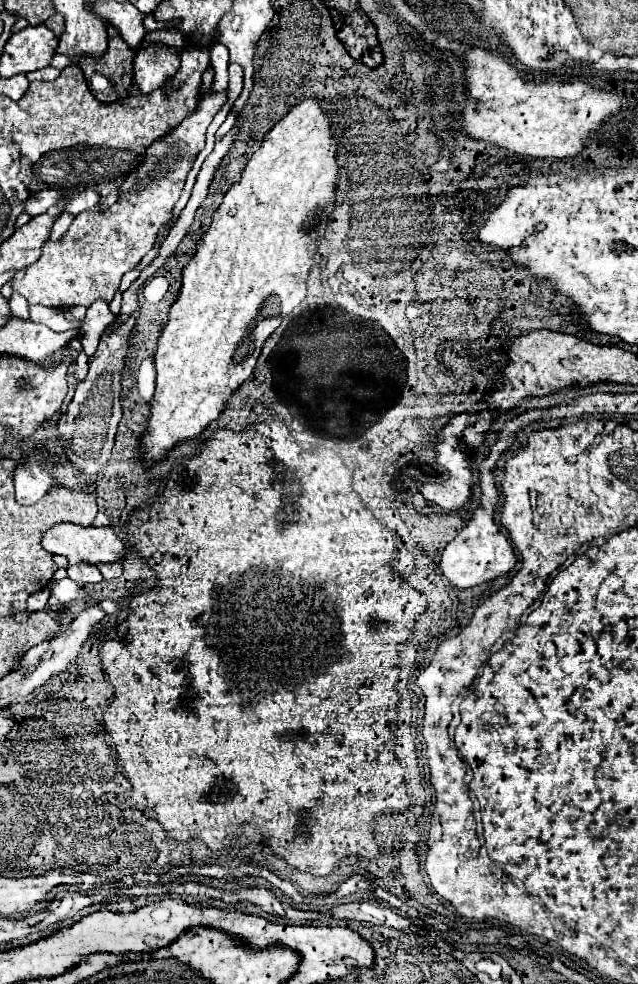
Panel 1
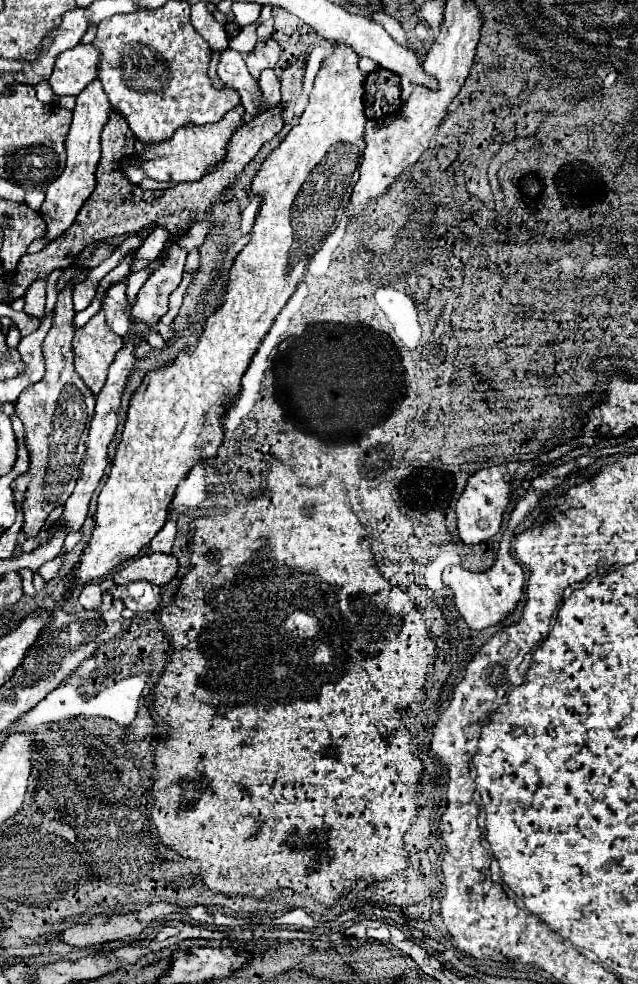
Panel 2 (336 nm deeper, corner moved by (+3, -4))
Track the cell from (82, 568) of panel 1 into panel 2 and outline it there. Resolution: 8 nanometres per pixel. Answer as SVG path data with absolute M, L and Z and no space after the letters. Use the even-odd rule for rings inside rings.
M90 582L82 588L80 596L78 596L78 602L86 608L86 610L94 610L102 604L102 588L96 584L96 582Z

